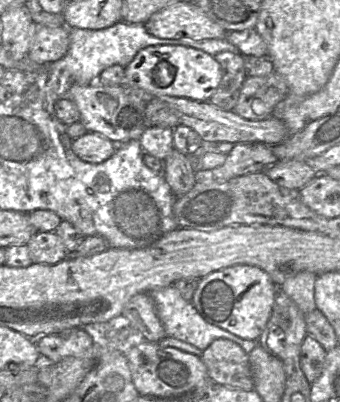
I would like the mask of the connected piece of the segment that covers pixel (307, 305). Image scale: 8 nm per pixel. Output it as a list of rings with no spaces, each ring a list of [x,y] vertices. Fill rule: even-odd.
[[[300,272],[287,279],[278,290],[291,298],[304,314],[308,314],[316,309],[314,287],[317,276],[312,272]]]

